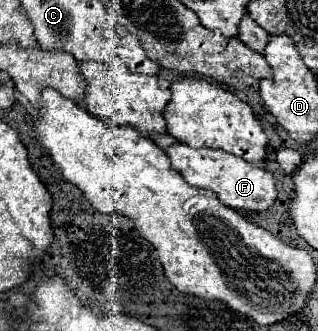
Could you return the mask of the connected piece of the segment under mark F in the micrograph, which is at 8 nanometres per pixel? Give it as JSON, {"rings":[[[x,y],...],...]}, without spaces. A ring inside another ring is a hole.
{"rings":[[[174,144],[166,150],[168,158],[172,160],[172,168],[182,174],[182,178],[196,188],[206,188],[212,190],[222,204],[234,210],[244,210],[244,212],[264,212],[268,210],[278,192],[276,192],[276,178],[262,168],[252,166],[250,162],[234,156],[234,154],[224,154],[224,150],[210,150],[210,148],[190,148],[186,144]]]}

